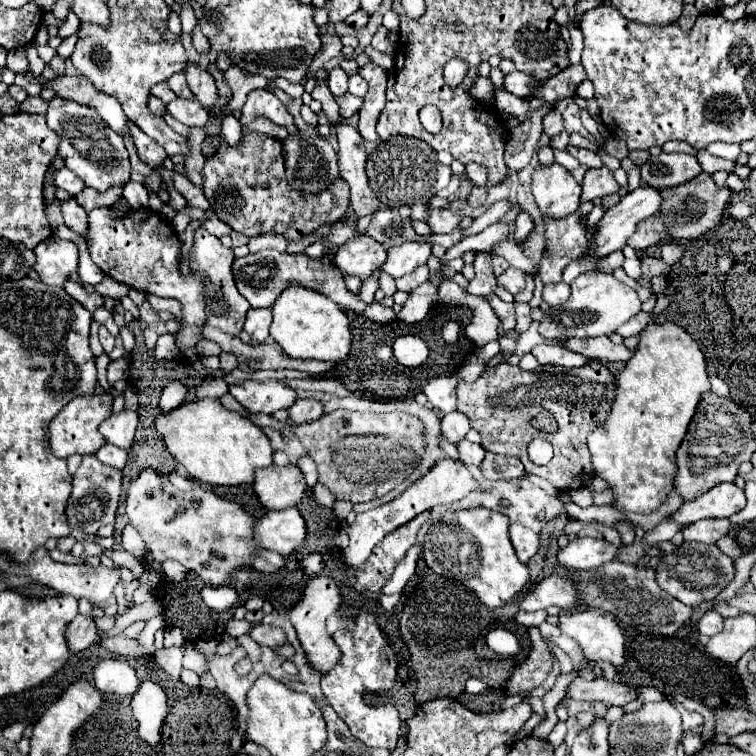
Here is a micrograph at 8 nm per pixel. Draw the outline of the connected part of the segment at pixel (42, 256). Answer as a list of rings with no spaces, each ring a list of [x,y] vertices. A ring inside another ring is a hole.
[[[49,236],[35,250],[35,272],[39,280],[49,286],[59,286],[69,280],[71,274],[77,272],[79,248],[71,240],[61,240],[57,236]]]

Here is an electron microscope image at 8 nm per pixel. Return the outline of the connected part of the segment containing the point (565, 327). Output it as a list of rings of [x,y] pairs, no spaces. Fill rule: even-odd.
[[[591,270],[591,272],[577,276],[571,282],[571,296],[561,308],[551,308],[549,312],[545,312],[539,332],[547,340],[609,336],[621,324],[625,324],[631,316],[635,316],[639,310],[641,310],[641,300],[633,288],[621,284],[611,274]]]

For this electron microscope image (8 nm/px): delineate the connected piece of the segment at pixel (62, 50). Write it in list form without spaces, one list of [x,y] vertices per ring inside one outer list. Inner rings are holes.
[[[76,33],[65,38],[62,41],[61,45],[58,47],[57,54],[64,59],[70,57],[77,41],[78,41],[78,35]]]

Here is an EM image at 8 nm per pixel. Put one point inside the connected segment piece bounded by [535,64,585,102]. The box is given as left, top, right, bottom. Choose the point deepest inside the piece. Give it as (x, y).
(565, 83)

